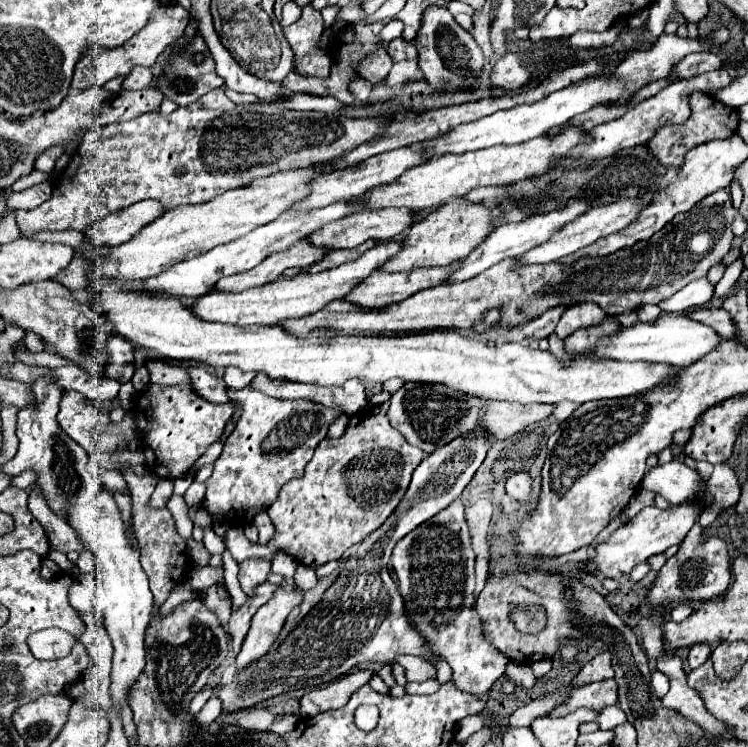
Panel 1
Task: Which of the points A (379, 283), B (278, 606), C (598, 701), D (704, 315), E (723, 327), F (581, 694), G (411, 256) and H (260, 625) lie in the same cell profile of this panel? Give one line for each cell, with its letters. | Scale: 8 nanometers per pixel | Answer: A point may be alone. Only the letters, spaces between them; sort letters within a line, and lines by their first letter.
A
B H
C F
D E
G

